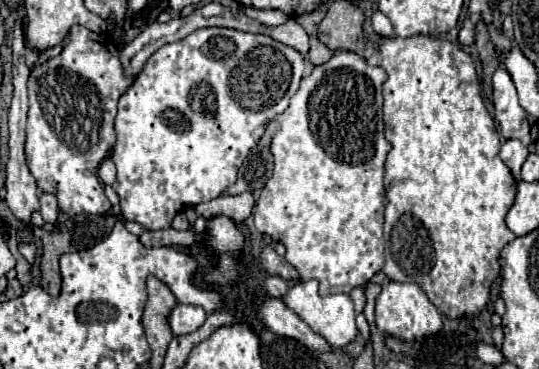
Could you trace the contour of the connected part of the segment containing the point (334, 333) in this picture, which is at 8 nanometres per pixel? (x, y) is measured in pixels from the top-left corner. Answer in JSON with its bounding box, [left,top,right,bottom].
[284,279,358,350]

